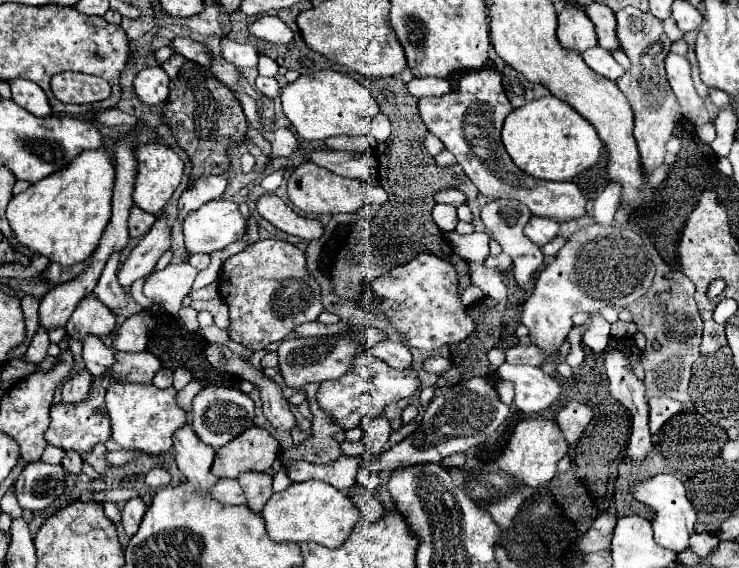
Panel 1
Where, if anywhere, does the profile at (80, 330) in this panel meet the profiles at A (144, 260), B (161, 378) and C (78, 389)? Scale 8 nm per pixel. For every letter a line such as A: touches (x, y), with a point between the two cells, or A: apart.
A: apart
B: apart
C: apart

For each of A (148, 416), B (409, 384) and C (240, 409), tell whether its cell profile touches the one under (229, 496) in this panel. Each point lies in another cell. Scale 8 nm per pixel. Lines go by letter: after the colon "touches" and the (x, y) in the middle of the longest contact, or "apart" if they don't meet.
A: apart
B: apart
C: apart

